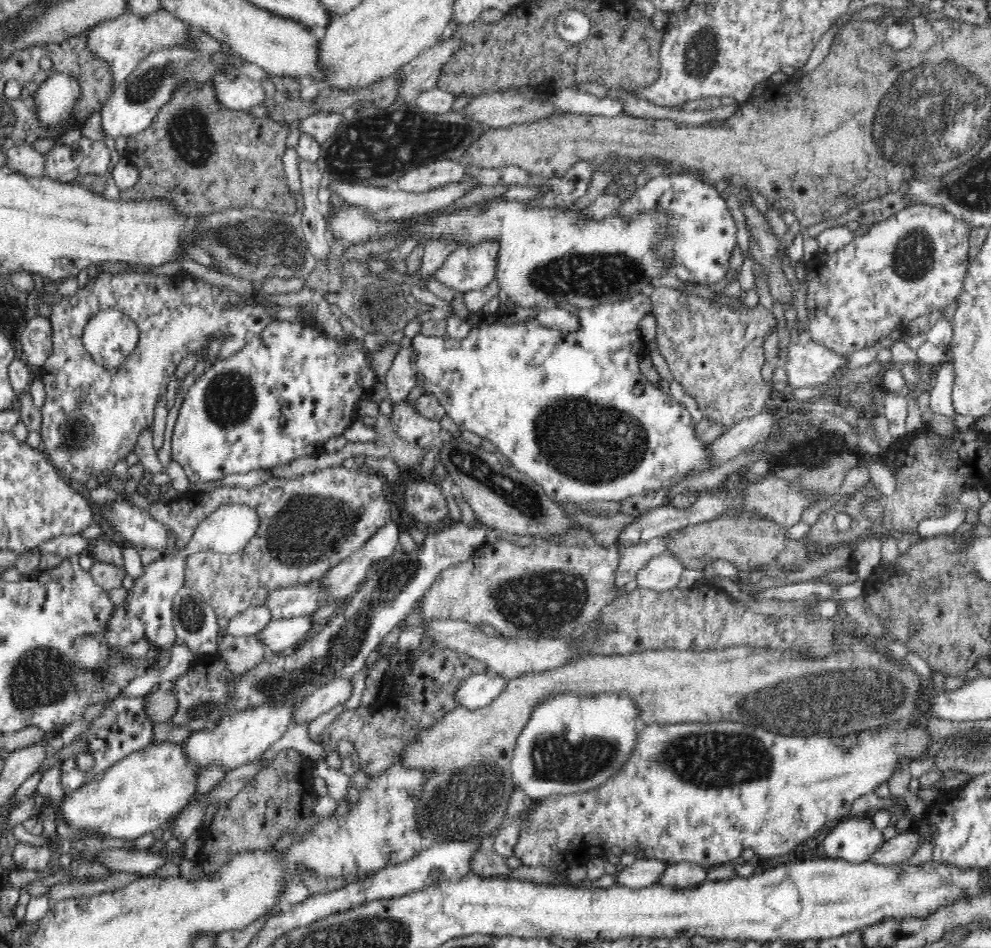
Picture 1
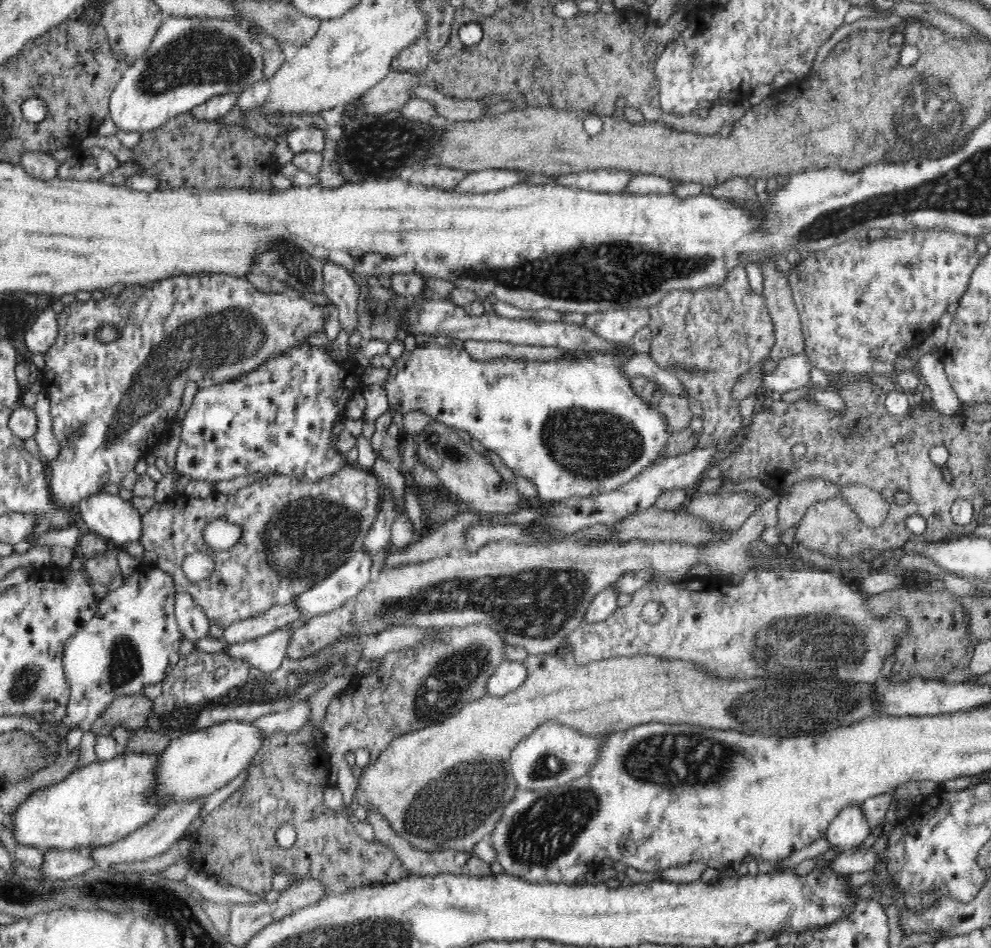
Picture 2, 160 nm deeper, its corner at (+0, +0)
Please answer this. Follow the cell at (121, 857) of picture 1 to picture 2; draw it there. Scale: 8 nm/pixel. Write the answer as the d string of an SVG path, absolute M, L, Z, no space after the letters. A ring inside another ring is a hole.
M51 850L43 852L41 869L48 879L68 880L94 867L102 868L98 861L93 860L82 850Z

